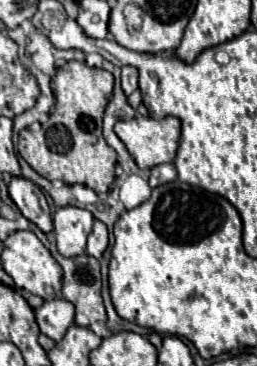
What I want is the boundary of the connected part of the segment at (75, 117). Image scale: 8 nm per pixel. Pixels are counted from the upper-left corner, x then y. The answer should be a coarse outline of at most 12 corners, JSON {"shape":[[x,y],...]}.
{"shape":[[56,71],[54,113],[18,151],[36,173],[106,193],[116,151],[102,137],[114,77]]}

